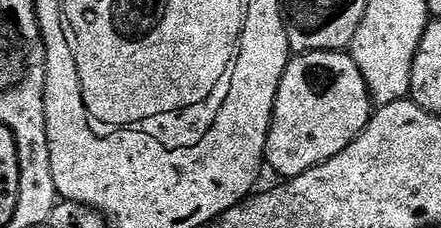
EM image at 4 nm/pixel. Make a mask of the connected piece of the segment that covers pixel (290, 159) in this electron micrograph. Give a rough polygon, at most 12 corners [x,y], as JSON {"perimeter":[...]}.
{"perimeter":[[347,51],[287,63],[265,163],[284,180],[337,157],[373,114]]}

